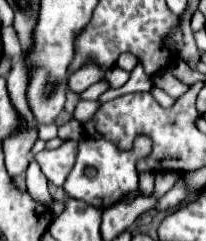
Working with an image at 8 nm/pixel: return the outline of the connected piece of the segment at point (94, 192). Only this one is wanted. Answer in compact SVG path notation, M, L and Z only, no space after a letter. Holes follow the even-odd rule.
M140 135L135 141L132 150L120 150L114 142L98 138L82 138L80 140L80 152L76 158L76 164L72 168L72 172L68 174L66 182L64 182L64 190L70 198L82 200L86 204L92 204L94 208L108 208L116 202L120 202L120 198L124 196L140 196L140 186L138 186L138 172L136 172L136 160L147 156L152 149L152 140L149 136ZM94 168L94 176L88 178L86 170Z

